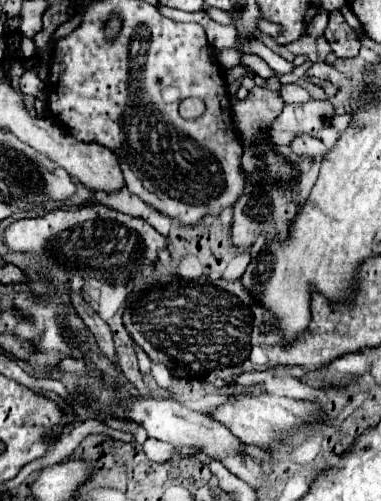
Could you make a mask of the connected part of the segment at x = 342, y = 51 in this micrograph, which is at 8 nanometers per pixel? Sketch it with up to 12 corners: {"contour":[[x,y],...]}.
{"contour":[[350,30],[332,40],[330,48],[338,58],[358,56],[360,40]]}

